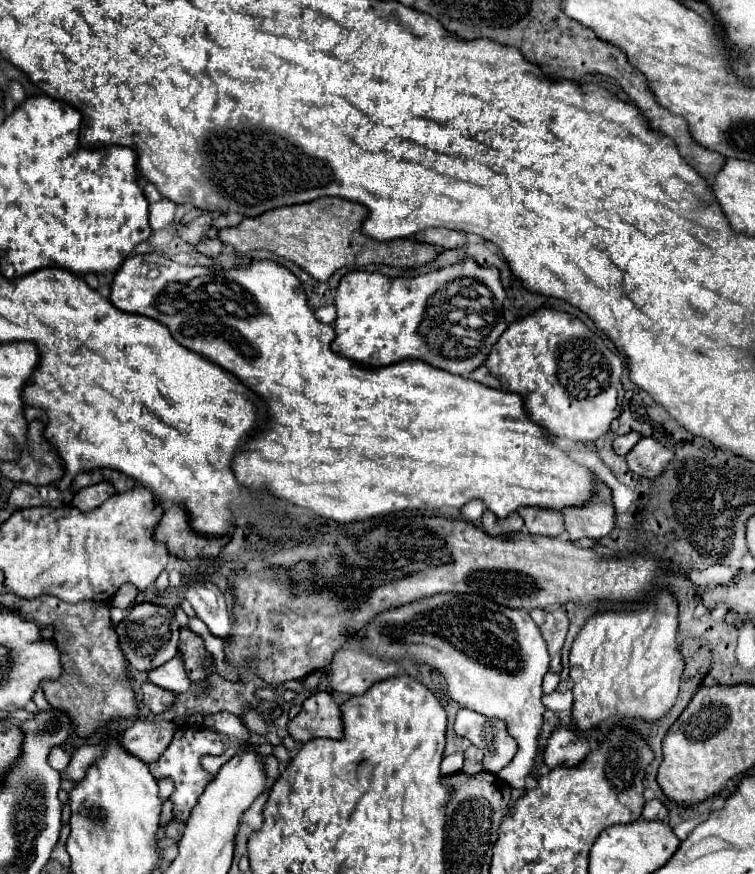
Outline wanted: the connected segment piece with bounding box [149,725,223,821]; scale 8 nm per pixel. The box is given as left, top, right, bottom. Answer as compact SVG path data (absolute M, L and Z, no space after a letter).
M181 725L177 729L177 733L173 735L173 741L169 743L169 747L163 751L161 759L157 759L157 763L149 765L149 769L151 769L155 779L161 779L161 777L171 777L173 779L173 783L175 783L175 791L171 795L173 815L179 817L181 821L189 819L189 813L195 807L199 795L203 793L205 785L211 781L209 773L201 767L201 757L205 757L205 755L221 755L221 753L223 753L223 745L221 745L221 739L219 739L217 731L205 729L205 727Z

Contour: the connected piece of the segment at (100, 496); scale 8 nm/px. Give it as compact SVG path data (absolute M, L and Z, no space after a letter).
M103 481L103 483L97 483L97 485L91 485L91 487L83 487L75 493L73 497L73 505L81 511L93 511L97 509L103 501L107 501L111 495L115 493L113 485Z

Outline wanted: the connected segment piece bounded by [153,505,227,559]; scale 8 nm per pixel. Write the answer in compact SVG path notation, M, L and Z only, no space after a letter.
M173 505L165 507L163 517L153 529L153 539L165 545L177 559L211 559L217 557L221 547L227 543L227 539L201 539L199 535L193 535L185 511Z

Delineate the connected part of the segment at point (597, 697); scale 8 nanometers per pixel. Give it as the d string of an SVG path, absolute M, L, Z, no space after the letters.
M661 591L655 595L655 599L641 611L603 611L593 615L585 627L579 631L577 639L573 641L571 647L571 657L569 657L569 677L573 679L573 725L577 731L589 731L597 725L601 725L605 719L637 719L637 721L645 721L645 723L655 723L661 717L665 717L671 707L675 705L677 693L679 693L679 677L683 671L683 657L677 649L677 603L671 597L669 591Z

